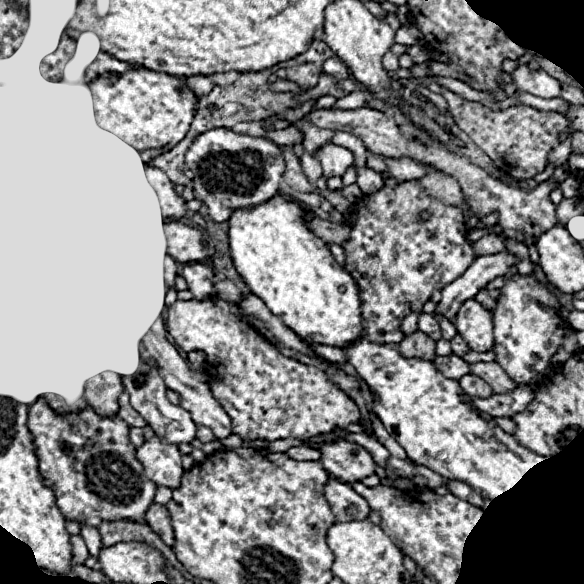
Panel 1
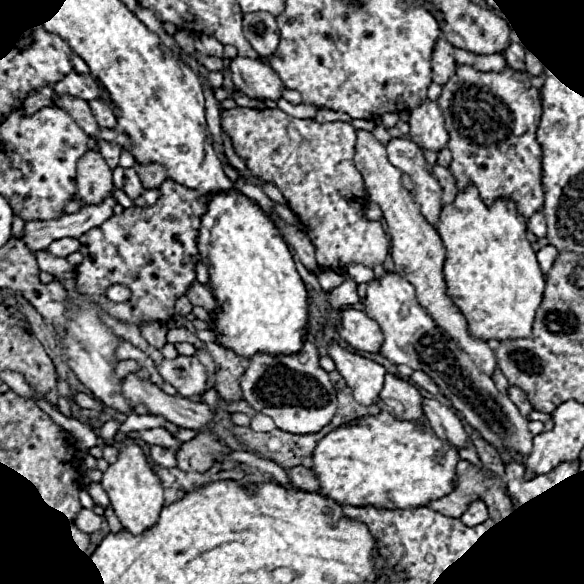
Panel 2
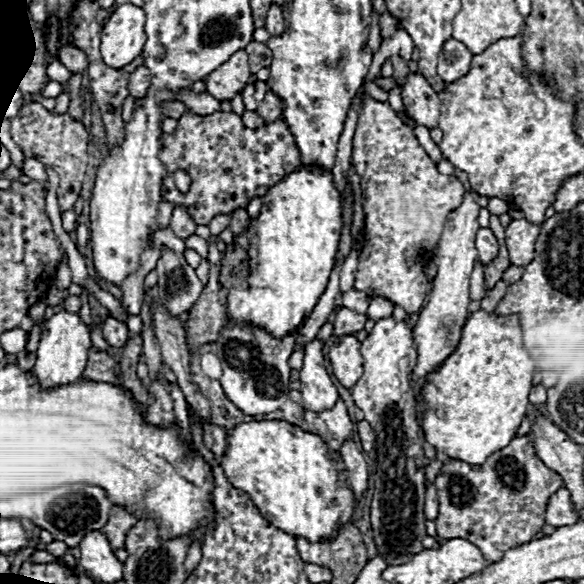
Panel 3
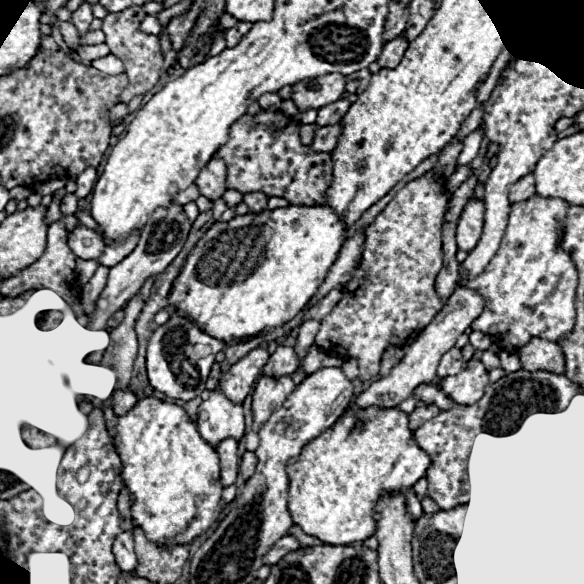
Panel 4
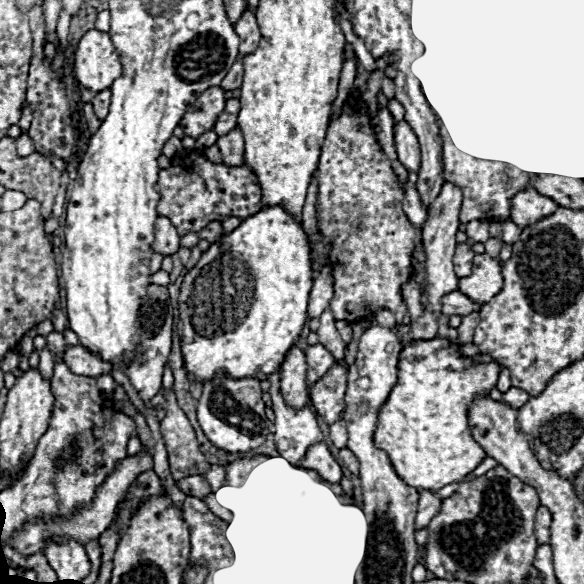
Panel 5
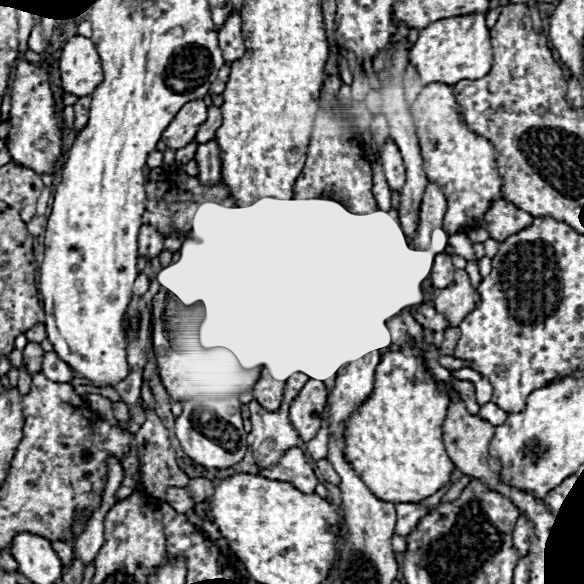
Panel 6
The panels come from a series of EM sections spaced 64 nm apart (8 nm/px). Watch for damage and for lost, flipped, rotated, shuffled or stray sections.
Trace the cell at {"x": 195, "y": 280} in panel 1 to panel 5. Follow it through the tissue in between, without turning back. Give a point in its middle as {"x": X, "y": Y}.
{"x": 319, "y": 360}

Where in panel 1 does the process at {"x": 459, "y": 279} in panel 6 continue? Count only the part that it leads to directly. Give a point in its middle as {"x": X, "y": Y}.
{"x": 162, "y": 463}

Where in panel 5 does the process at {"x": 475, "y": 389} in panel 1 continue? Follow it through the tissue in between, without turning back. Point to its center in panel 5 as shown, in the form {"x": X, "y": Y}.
{"x": 250, "y": 33}

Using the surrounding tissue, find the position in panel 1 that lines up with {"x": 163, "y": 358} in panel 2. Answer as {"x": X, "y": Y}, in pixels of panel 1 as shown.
{"x": 359, "y": 165}

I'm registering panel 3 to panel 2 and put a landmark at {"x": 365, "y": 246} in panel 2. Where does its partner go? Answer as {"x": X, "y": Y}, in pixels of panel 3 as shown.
{"x": 402, "y": 292}

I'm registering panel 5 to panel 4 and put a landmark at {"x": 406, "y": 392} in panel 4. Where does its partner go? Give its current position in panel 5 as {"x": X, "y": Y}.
{"x": 442, "y": 314}

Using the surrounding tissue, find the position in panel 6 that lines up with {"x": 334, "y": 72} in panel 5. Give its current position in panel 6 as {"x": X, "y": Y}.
{"x": 318, "y": 84}

